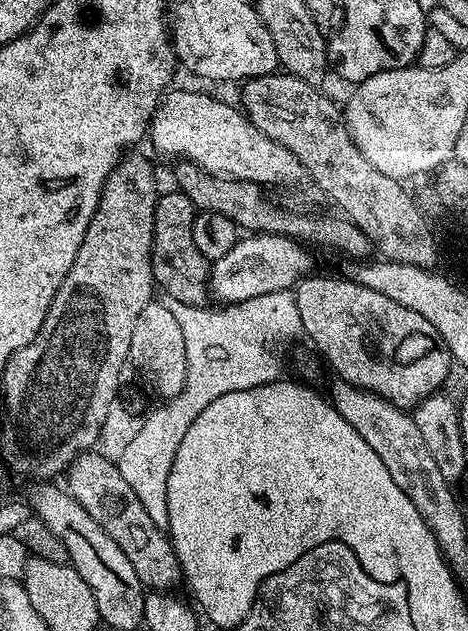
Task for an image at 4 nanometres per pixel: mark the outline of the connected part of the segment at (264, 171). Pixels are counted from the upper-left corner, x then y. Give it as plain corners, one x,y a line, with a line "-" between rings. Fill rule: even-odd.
176,89
163,96
150,121
148,141
154,144
156,152
173,159
188,160
203,172
217,177
251,181
261,187
298,185
307,180
300,159
296,159
288,147
280,147
276,139
268,139
264,131
247,119
241,108
233,109
228,102
206,93

